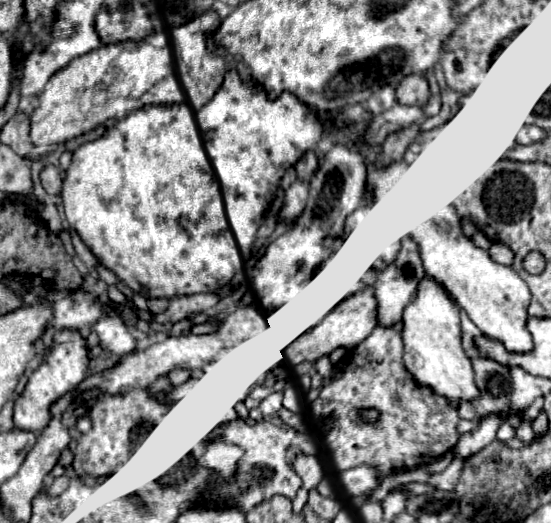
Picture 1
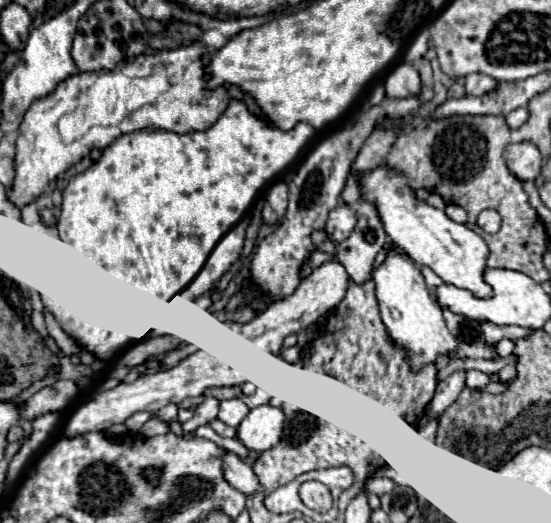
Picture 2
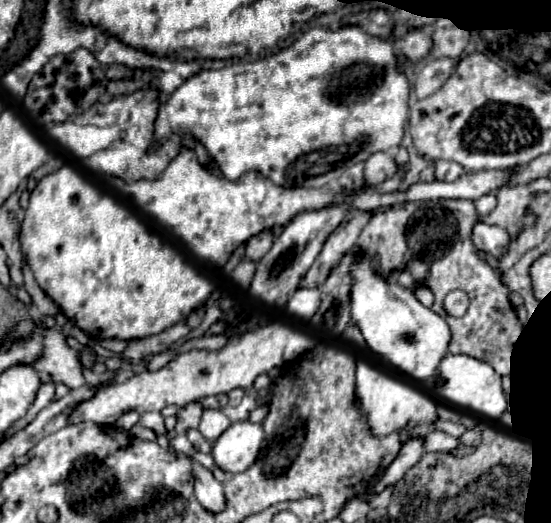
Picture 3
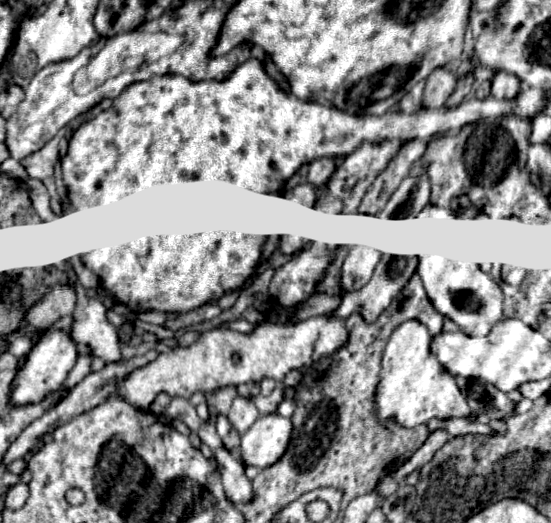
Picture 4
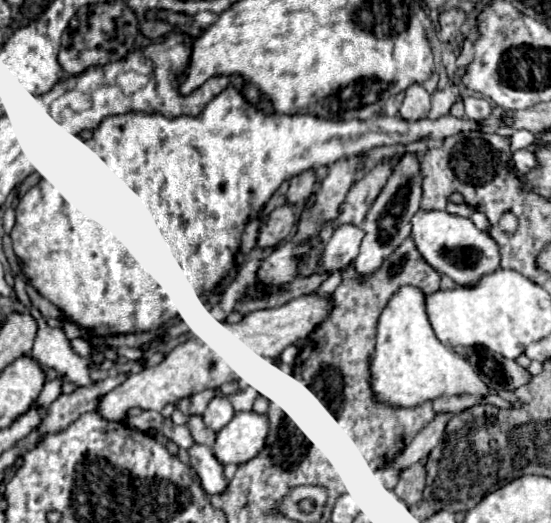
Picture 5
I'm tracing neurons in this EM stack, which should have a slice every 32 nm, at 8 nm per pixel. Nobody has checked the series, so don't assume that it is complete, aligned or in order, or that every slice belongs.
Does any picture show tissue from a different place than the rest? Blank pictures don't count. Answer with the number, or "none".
none

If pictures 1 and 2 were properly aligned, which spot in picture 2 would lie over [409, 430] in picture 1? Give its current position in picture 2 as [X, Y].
[395, 389]

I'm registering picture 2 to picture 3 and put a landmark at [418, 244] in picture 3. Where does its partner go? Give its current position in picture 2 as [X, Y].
[444, 167]

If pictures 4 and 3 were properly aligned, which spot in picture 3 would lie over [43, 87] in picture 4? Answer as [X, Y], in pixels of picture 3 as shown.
[6, 131]

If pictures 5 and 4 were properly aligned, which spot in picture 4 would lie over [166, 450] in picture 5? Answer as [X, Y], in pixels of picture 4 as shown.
[191, 446]

